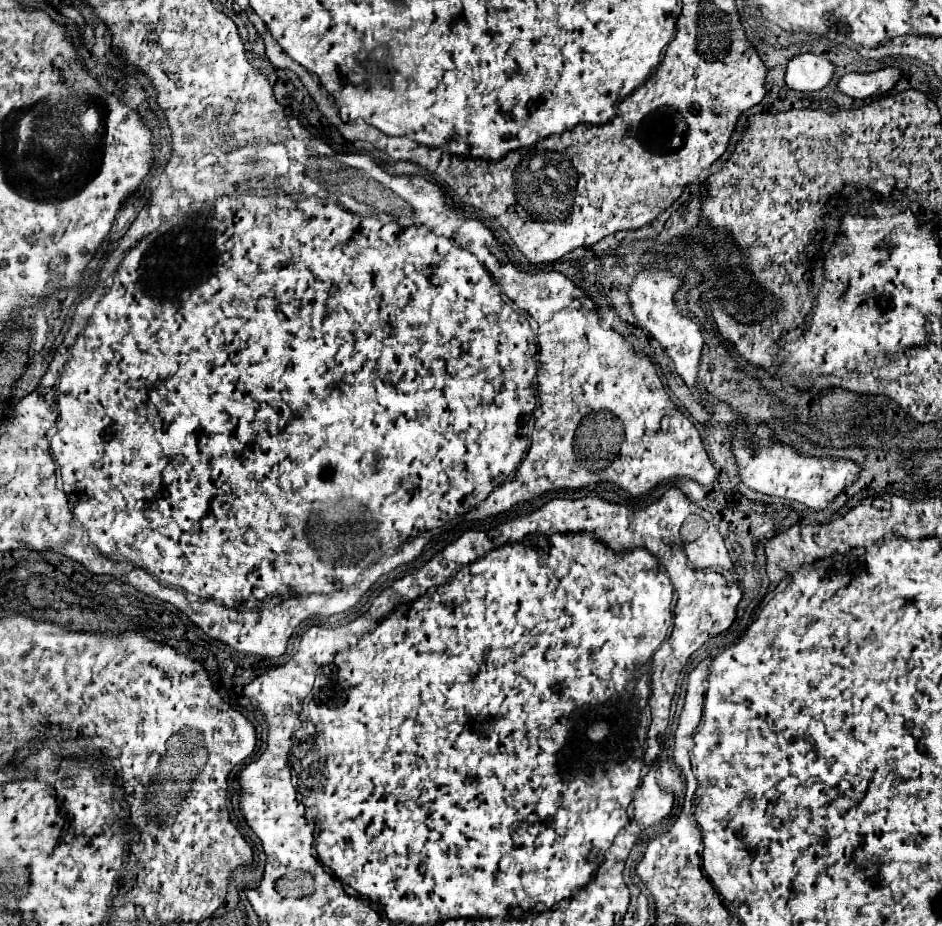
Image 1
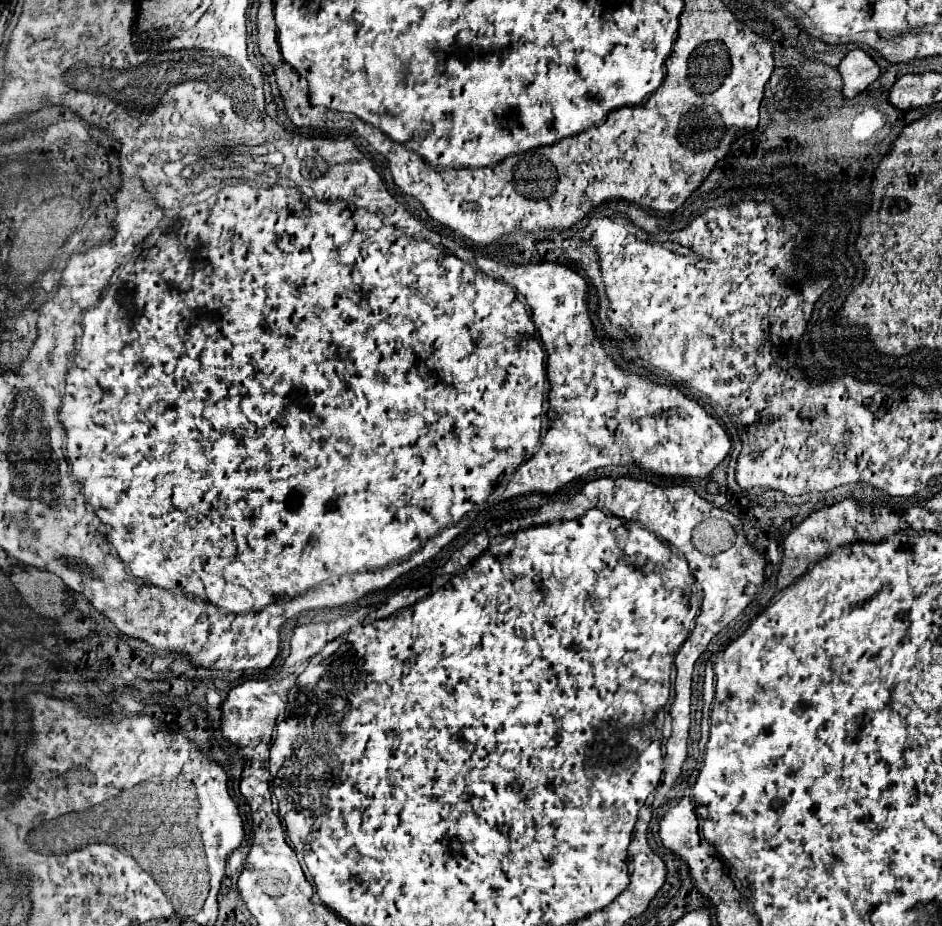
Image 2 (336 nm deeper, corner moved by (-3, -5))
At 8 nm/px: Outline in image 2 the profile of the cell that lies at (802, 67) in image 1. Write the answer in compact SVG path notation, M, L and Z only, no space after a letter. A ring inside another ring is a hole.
M855 49L849 51L847 57L841 61L839 73L843 77L843 95L853 99L879 79L881 69L865 51Z

